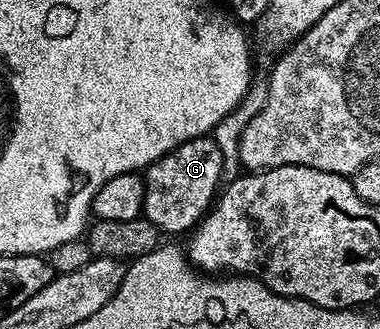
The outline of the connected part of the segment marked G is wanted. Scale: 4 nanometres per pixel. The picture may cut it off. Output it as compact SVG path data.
M199 136L197 140L178 145L173 152L155 160L143 173L143 219L149 220L161 234L191 233L211 209L221 187L220 175L223 172L224 152L212 138Z

